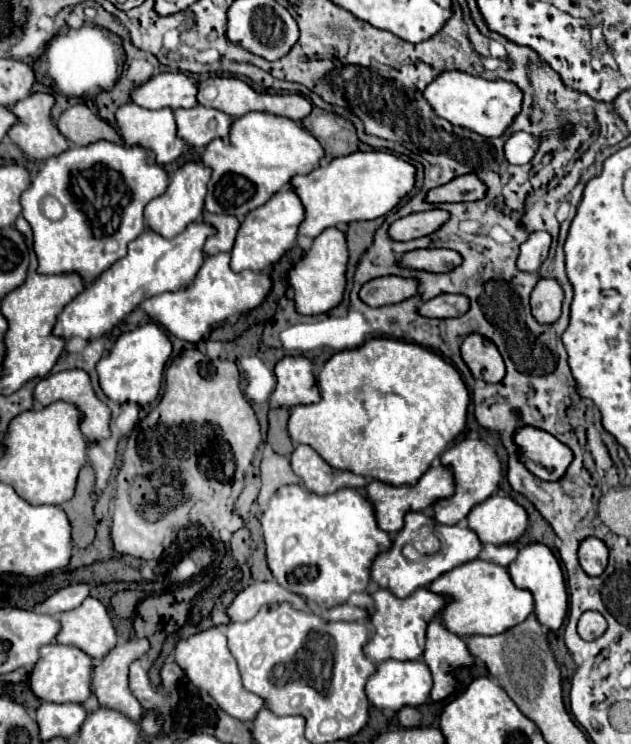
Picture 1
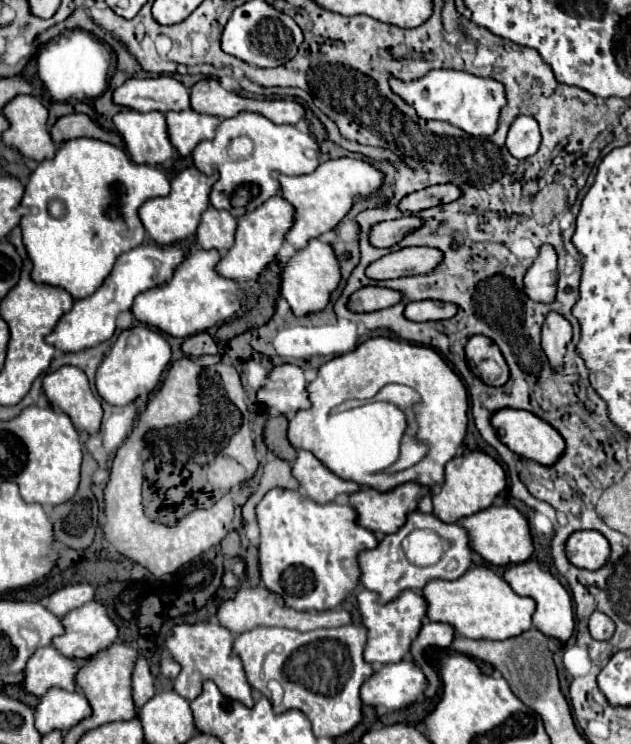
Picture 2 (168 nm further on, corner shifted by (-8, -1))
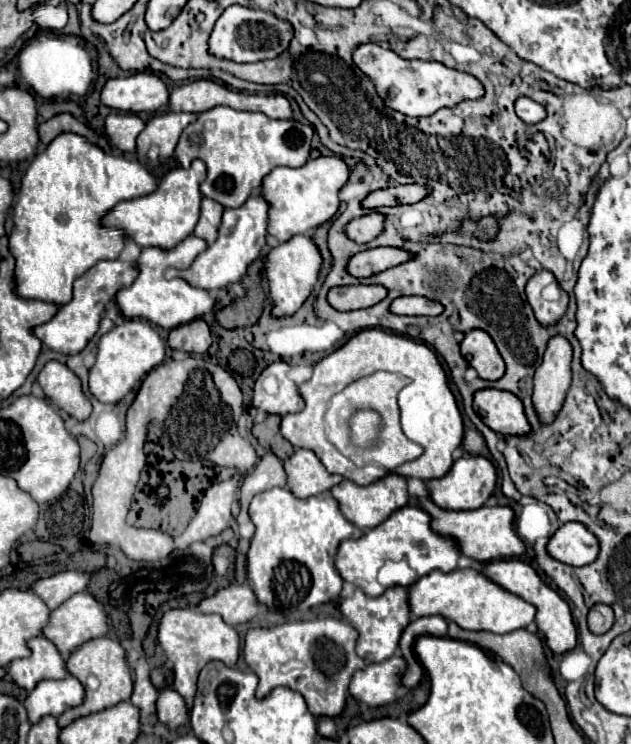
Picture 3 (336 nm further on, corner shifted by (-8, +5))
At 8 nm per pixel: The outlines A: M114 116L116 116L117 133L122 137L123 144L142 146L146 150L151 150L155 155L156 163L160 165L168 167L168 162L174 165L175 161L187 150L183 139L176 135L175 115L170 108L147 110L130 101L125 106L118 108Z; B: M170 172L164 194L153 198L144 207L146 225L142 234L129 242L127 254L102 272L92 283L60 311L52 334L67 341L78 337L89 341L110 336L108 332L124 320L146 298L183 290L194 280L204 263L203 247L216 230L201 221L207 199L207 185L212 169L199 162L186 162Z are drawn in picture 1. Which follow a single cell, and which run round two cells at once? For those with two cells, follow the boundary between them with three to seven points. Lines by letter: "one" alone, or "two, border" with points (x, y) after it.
A: one
B: two, border (199, 220), (192, 221), (172, 238), (164, 237), (154, 230), (146, 228)

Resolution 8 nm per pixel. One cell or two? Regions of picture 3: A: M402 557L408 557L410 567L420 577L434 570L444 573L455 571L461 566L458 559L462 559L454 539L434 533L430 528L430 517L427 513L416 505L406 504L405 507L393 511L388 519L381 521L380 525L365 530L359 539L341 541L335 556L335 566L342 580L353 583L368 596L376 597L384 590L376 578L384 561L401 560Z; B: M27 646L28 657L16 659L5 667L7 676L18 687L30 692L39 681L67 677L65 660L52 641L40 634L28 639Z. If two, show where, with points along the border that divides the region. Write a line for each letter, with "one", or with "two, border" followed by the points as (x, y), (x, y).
A: one
B: one

